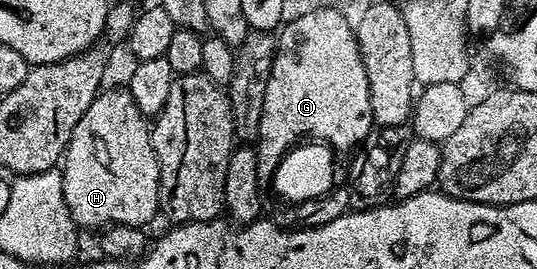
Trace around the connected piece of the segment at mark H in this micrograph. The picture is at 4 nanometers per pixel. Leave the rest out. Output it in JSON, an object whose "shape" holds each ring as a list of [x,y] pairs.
{"shape":[[[102,89],[91,108],[83,112],[83,120],[75,124],[75,132],[71,132],[71,140],[65,149],[60,171],[63,180],[63,200],[67,200],[67,208],[78,227],[104,228],[115,224],[141,228],[146,225],[144,222],[158,217],[161,205],[159,164],[146,115],[141,114],[139,108],[135,108],[135,100],[131,100],[128,89]]]}

